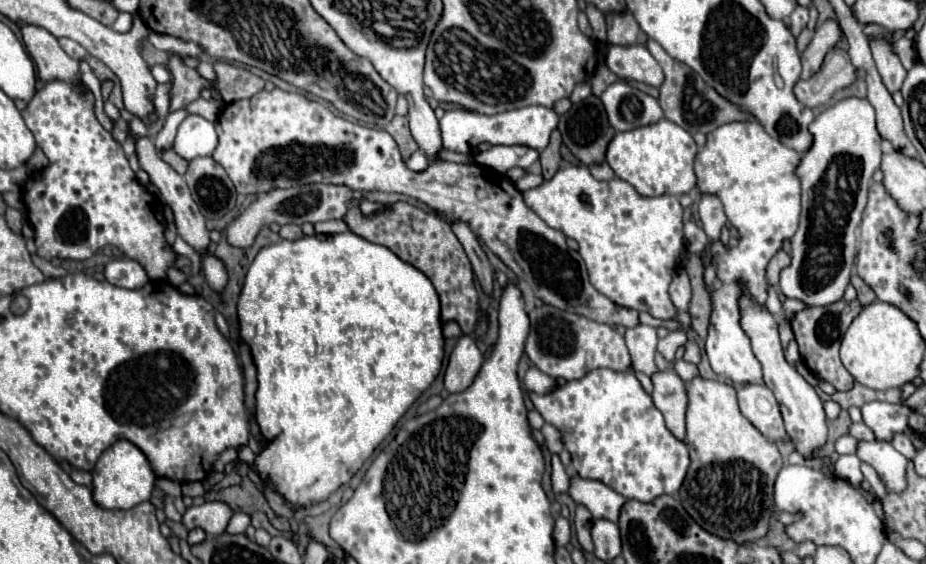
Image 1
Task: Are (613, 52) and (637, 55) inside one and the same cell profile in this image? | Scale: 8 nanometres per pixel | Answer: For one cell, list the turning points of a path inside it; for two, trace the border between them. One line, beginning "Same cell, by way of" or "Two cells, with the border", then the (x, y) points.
Same cell, by way of (625, 54)

